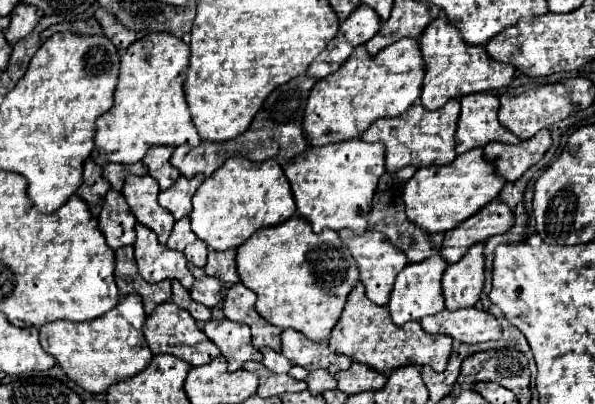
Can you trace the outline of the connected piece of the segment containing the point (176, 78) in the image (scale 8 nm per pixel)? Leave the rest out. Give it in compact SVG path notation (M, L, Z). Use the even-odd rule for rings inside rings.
M150 33L138 39L136 43L132 43L132 47L124 51L122 65L120 65L120 79L114 93L114 107L108 113L100 115L100 119L96 121L98 125L96 139L94 139L96 147L92 151L92 159L100 167L108 163L122 163L122 165L138 163L152 145L178 147L186 143L190 147L196 147L202 141L192 123L190 109L184 95L184 75L188 65L190 65L190 47L182 39L170 33Z

